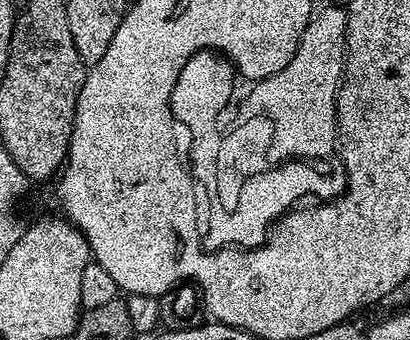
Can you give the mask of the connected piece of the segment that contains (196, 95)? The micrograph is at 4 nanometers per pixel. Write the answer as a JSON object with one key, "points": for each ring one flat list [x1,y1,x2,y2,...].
{"points":[[204,51,202,53,194,53,185,63,185,67,181,67,181,75,177,75,177,83,173,87,173,95,171,96,171,113,174,115,176,122,180,126,183,125,191,132,191,161,189,157,189,165,193,170,193,177,196,182,203,184,205,195,205,205,208,210,213,208,213,203,225,203,225,183,229,179,233,179,239,169,243,167,241,155,235,151,227,151,223,147,219,147,217,143,213,143,213,111,220,109,234,109,237,104,237,92,235,93,235,81,237,82,237,73,230,61,226,57,215,51]]}

